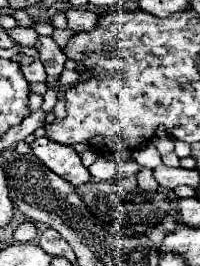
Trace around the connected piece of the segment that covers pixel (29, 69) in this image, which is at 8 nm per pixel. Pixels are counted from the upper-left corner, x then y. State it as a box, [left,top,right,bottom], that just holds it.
[20,55,46,83]

